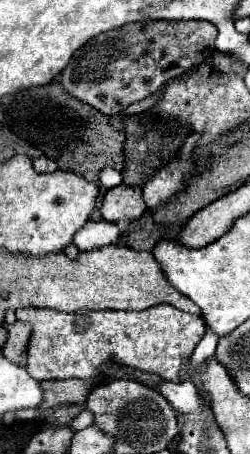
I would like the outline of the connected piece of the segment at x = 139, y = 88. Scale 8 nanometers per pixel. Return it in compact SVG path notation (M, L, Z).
M207 21L127 23L115 31L99 33L75 51L61 73L61 83L91 107L101 109L105 115L117 115L127 105L159 91L165 81L187 73L199 61L207 59L215 51L215 39L215 25Z

